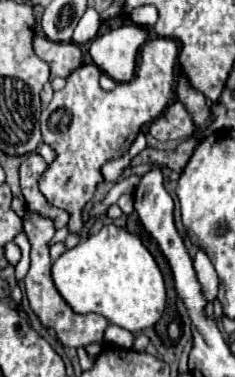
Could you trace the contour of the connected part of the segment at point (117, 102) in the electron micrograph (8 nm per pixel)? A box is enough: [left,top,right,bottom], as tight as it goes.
[40,37,178,233]

